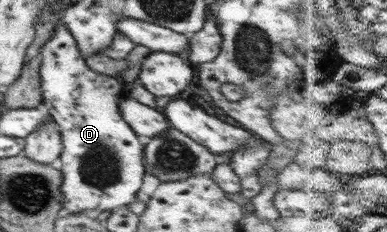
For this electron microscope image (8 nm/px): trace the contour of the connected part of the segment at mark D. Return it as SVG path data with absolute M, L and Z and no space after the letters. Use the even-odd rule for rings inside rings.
M55 22L55 30L52 38L42 48L42 64L39 74L41 79L42 102L48 108L48 114L55 120L55 124L61 133L62 153L57 167L62 172L62 211L65 214L78 214L78 212L103 211L126 207L137 199L136 193L140 190L144 180L145 163L144 139L132 132L132 128L126 124L118 103L125 96L125 88L114 78L94 70L91 70L85 58L81 57L77 50L76 42L68 31L64 22Z

